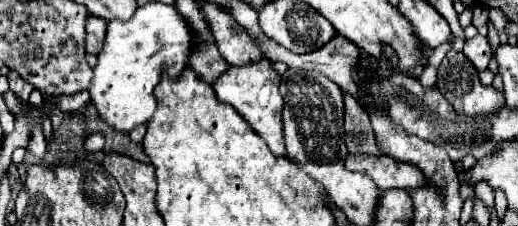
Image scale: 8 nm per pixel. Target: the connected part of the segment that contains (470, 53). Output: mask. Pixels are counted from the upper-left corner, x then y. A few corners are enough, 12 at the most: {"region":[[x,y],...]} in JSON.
{"region":[[487,37],[467,39],[463,53],[483,71],[491,59]]}

